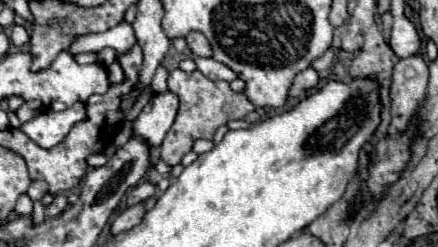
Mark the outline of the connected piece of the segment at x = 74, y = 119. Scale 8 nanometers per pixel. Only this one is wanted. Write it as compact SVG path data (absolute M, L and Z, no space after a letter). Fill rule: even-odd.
M75 103L73 107L59 113L43 111L35 115L31 121L21 125L21 131L29 135L37 145L49 149L59 145L71 131L71 127L77 125L79 121L85 121L85 117L87 117L85 103Z

